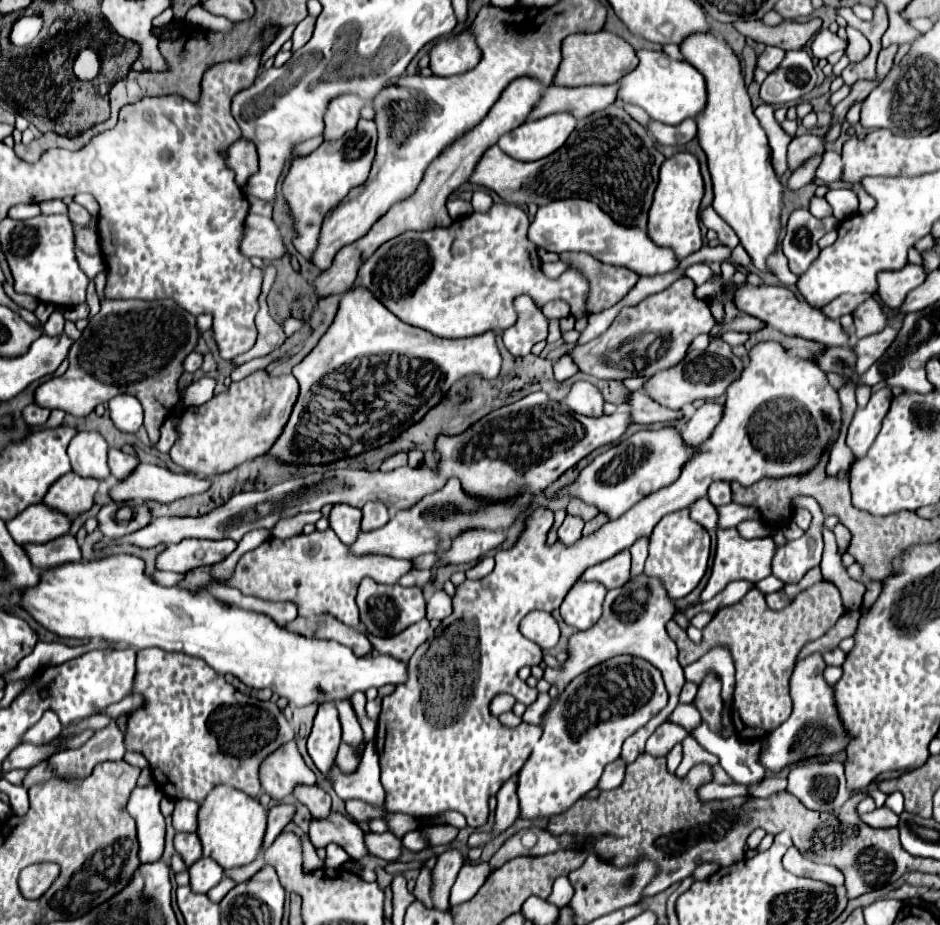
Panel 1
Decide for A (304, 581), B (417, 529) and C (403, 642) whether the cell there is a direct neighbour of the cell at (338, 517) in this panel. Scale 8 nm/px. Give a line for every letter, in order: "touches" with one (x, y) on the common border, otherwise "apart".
A: touches (338, 537)
B: touches (355, 538)
C: apart

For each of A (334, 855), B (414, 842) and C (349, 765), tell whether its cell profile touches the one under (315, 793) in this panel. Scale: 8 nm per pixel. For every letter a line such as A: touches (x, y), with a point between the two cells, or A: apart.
A: apart
B: apart
C: apart

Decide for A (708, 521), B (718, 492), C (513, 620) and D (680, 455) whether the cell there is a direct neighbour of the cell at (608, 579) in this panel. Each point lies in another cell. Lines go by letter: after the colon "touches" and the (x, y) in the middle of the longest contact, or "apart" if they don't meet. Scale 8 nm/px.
A: apart
B: apart
C: touches (602, 561)
D: apart

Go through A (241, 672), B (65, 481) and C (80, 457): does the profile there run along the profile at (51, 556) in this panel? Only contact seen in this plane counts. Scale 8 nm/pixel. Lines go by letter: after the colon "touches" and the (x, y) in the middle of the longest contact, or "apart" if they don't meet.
A: touches (59, 565)
B: apart
C: apart

